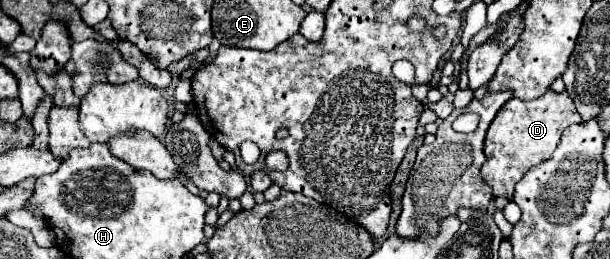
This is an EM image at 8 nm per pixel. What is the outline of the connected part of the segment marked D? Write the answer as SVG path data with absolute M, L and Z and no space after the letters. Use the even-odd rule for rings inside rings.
M549 91L535 101L521 101L515 97L509 99L489 125L485 137L487 161L481 167L481 177L491 187L493 197L513 199L515 185L525 177L527 171L553 157L561 133L575 123L583 123L583 119L567 93Z

